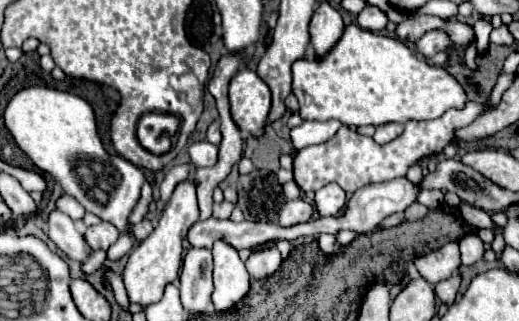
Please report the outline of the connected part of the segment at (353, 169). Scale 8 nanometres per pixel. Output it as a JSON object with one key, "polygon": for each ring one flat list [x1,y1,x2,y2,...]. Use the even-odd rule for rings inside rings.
{"polygon":[[466,103,464,109,448,109,442,117,430,119,430,121,408,121,404,127,404,133,396,137,394,141,386,145,374,143,372,137,358,135,354,129,340,127,338,133,320,145,310,145,302,151,296,151,294,157,294,181,298,187,308,191,318,191,320,187,328,183,338,183,346,193,354,193,356,189,376,183,376,181,390,181,396,177,406,175,406,171,422,161,424,157,438,155,444,151,446,145,454,143,456,131,470,125,480,113,484,111,484,105,478,103]]}

